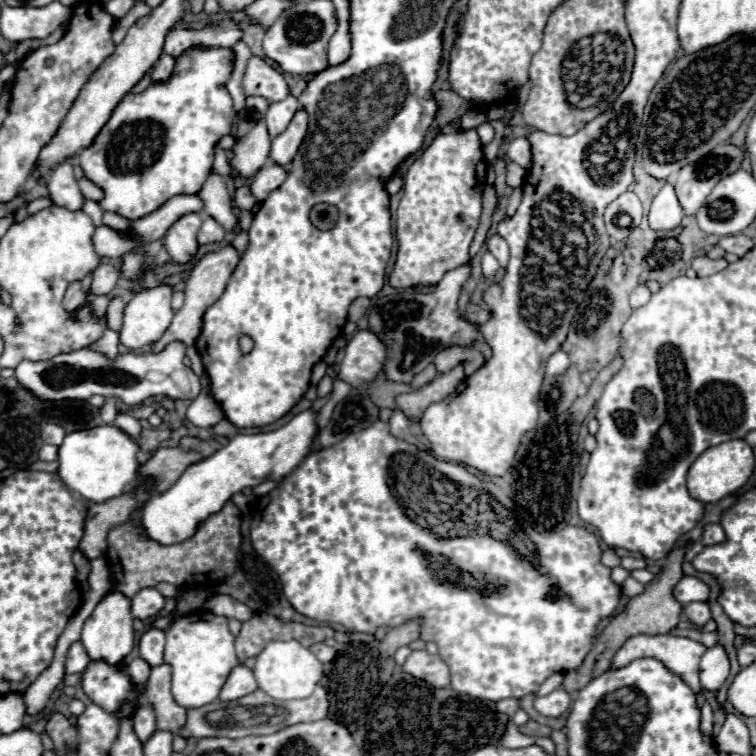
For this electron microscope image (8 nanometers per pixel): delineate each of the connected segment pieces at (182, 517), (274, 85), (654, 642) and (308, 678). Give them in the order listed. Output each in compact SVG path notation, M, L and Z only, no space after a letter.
M308 408L272 432L236 434L216 454L188 466L170 490L154 494L154 498L144 504L144 534L160 544L184 542L196 532L196 526L200 526L200 522L210 514L218 512L232 498L232 494L238 494L244 488L254 488L264 480L280 480L288 476L310 454L310 448L318 436L316 416L316 410Z
M252 56L248 60L242 84L246 96L264 96L270 102L280 102L290 94L284 74L260 56Z
M666 634L666 636L636 636L636 638L630 638L620 650L618 654L614 656L614 662L612 662L612 668L616 666L626 666L628 662L636 660L636 658L658 658L662 660L670 672L682 676L684 681L690 688L692 688L695 694L698 694L702 688L699 680L699 663L700 656L706 652L706 646L700 644L700 642L694 642L690 638L682 638L682 636L672 636L672 634Z
M276 640L276 642L270 642L262 650L262 654L256 656L254 674L258 680L258 688L264 690L266 694L270 694L272 698L294 700L294 698L306 698L308 694L312 694L314 686L320 682L320 678L324 674L324 668L322 668L322 662L300 642Z

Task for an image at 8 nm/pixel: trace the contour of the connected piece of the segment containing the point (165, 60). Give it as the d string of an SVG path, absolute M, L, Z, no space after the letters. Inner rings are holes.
M162 52L162 56L156 60L156 64L150 70L152 80L160 82L160 78L168 78L168 74L172 74L172 62L174 62L174 58Z

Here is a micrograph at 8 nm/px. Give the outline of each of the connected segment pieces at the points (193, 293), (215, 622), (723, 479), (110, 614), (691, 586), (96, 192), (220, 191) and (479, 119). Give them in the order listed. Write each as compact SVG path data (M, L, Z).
M226 246L222 250L216 250L216 252L210 252L206 254L204 258L200 258L200 262L194 266L188 282L186 282L186 300L184 300L184 306L174 314L174 320L170 324L170 328L164 332L164 336L152 344L152 350L162 350L166 344L178 340L178 342L184 342L184 344L194 344L196 338L200 336L200 330L202 330L202 316L206 312L208 306L212 306L216 302L216 298L220 298L220 294L224 292L234 268L238 266L238 252L232 248L232 246Z
M196 612L182 616L172 622L172 626L166 630L166 650L164 650L164 662L172 666L172 696L176 702L184 708L196 708L210 704L218 700L218 694L234 666L238 666L238 658L234 654L234 636L228 630L228 620L224 616L216 616L212 612Z
M728 440L728 442L722 442L718 446L704 450L696 458L696 462L688 470L686 486L688 486L688 492L692 498L696 498L704 504L706 502L718 502L724 496L730 496L736 490L740 490L748 482L752 470L754 470L752 448L744 440Z
M120 590L108 592L104 596L92 616L84 622L82 628L82 644L90 658L108 658L108 662L120 662L126 658L134 646L134 628L132 628L132 612L130 612L130 598L126 598Z
M682 576L680 582L674 586L672 594L680 604L706 602L710 596L710 588L696 576Z
M82 178L82 180L78 180L78 186L80 186L80 192L82 192L82 196L84 198L90 198L90 200L102 200L102 196L104 196L104 192L94 184L94 182L90 182L88 178Z
M212 172L208 176L208 180L204 182L202 190L198 192L198 196L204 202L204 212L212 218L216 218L216 222L220 222L226 230L234 230L238 224L238 218L234 214L234 206L232 206L232 198L226 186L226 180L222 176L218 176L216 172Z
M470 110L470 112L466 112L462 118L460 118L460 126L464 128L464 130L472 130L472 128L478 128L482 122L486 122L488 118L486 118L486 114L484 112L480 112L480 110Z

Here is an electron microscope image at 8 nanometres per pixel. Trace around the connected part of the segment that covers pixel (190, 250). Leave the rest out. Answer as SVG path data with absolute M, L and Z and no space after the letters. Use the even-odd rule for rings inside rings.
M186 214L184 218L176 220L164 236L164 246L170 258L178 264L186 264L198 250L196 234L202 226L202 214Z

